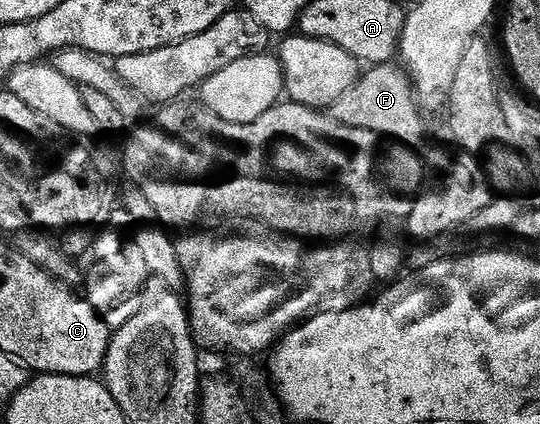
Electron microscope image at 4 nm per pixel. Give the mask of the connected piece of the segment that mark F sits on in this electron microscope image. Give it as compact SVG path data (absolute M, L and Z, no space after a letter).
M393 61L371 65L367 70L370 70L367 74L366 71L359 73L352 88L348 88L338 100L331 103L331 115L346 126L363 127L387 140L404 142L411 148L418 148L426 138L426 122L418 111L420 98L409 73Z

